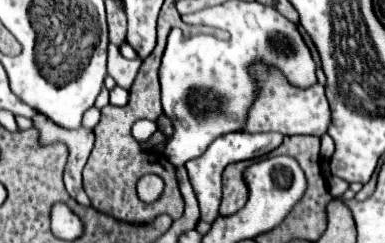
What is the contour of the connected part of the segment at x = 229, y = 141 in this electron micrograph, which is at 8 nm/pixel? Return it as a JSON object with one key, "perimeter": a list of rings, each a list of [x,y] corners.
{"perimeter":[[[231,132],[231,134],[223,134],[219,138],[215,138],[209,148],[205,150],[203,156],[189,160],[185,164],[187,172],[189,172],[189,180],[191,186],[197,194],[199,206],[201,206],[201,220],[205,222],[213,222],[219,216],[219,204],[221,204],[221,174],[225,170],[227,164],[233,162],[241,162],[241,160],[251,160],[263,154],[269,154],[271,150],[275,150],[279,144],[283,142],[283,136],[279,132],[265,132],[265,134],[247,134],[247,132]]]}

